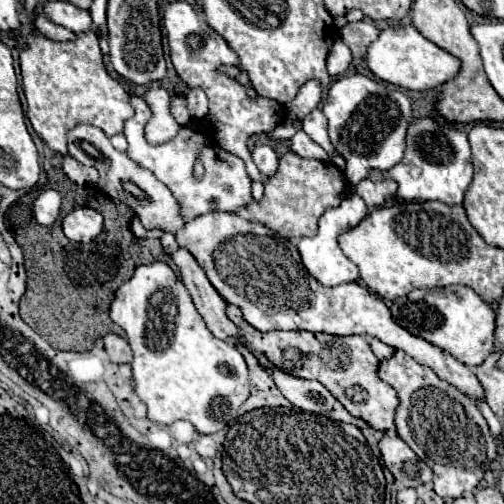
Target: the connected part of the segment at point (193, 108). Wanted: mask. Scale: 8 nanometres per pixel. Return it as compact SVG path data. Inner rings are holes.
M189 88L187 90L187 108L193 118L209 118L207 110L207 96L201 88Z

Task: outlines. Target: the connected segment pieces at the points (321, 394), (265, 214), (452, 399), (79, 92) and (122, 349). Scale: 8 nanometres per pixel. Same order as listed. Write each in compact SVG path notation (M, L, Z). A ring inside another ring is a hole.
M275 368L271 370L271 376L275 378L281 394L287 400L291 400L297 408L301 408L305 412L325 414L325 412L333 410L335 404L337 404L335 396L321 382L295 378L295 376L283 374L283 372L275 370Z
M287 152L279 162L275 178L265 180L265 198L261 202L251 202L247 210L255 216L257 222L265 224L283 238L315 236L321 214L327 208L339 204L339 196L345 192L345 184L345 174L333 164Z
M397 350L389 360L381 362L379 378L399 394L401 404L395 412L397 432L433 470L433 490L445 500L455 500L471 492L483 480L487 458L485 438L473 420L475 414L481 414L475 402L453 384L441 380L431 368L417 364L403 350Z
M77 34L73 42L53 42L37 36L19 56L23 92L29 104L27 116L35 132L61 156L67 156L67 130L77 122L99 126L109 138L123 134L123 124L131 118L127 90L113 80L105 66L97 38L93 34Z
M105 334L103 344L105 344L105 350L107 350L111 362L115 362L115 364L131 364L131 360L133 360L131 354L133 352L131 352L125 338L121 338L117 334Z

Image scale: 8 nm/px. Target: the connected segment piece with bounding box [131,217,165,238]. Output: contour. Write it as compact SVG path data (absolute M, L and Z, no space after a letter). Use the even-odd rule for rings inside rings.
M138 217L133 218L131 221L131 230L137 237L148 237L148 238L161 238L165 232L163 230L146 230Z

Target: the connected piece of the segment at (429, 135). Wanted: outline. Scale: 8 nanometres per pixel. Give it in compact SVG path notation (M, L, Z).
M441 118L413 120L407 130L407 148L403 160L391 170L371 170L369 174L371 180L379 180L381 176L389 176L399 182L399 200L437 200L447 206L461 206L465 200L465 192L473 182L473 164L467 134L455 126L449 126Z

